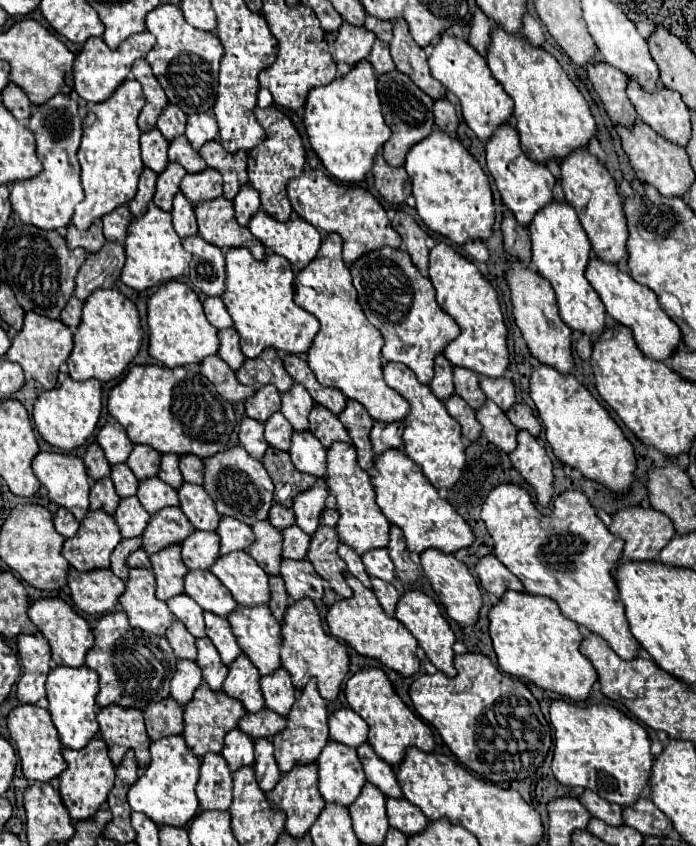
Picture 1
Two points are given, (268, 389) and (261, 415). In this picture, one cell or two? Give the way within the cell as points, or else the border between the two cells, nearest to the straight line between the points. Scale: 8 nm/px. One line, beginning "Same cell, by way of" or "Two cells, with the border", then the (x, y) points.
Same cell, by way of (261, 402)

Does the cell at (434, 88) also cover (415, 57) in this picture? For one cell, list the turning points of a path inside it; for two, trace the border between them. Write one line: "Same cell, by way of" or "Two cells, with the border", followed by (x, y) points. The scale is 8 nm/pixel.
Same cell, by way of (420, 79)

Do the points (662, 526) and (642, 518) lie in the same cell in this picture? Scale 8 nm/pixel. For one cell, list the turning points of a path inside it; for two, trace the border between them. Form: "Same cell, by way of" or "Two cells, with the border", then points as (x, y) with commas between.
Same cell, by way of (654, 520)

